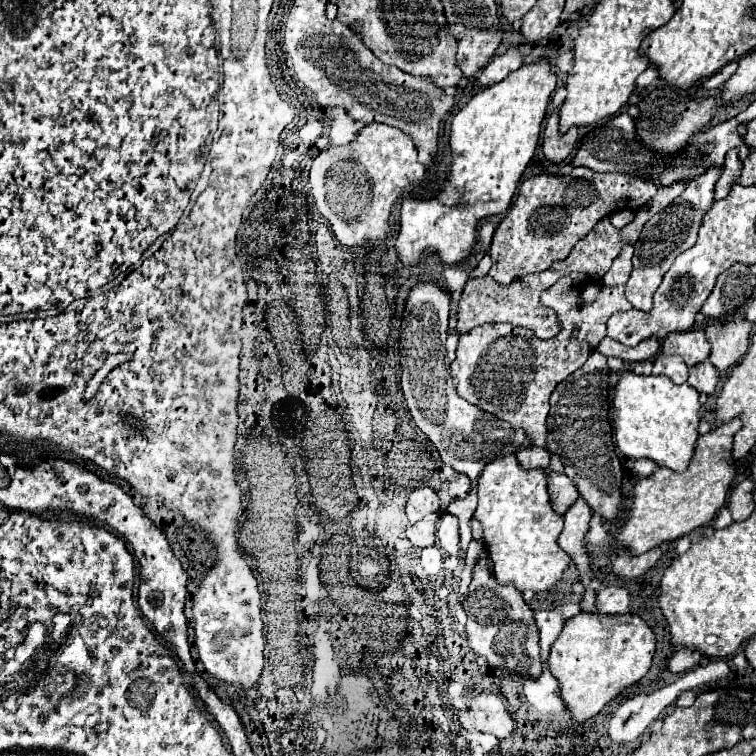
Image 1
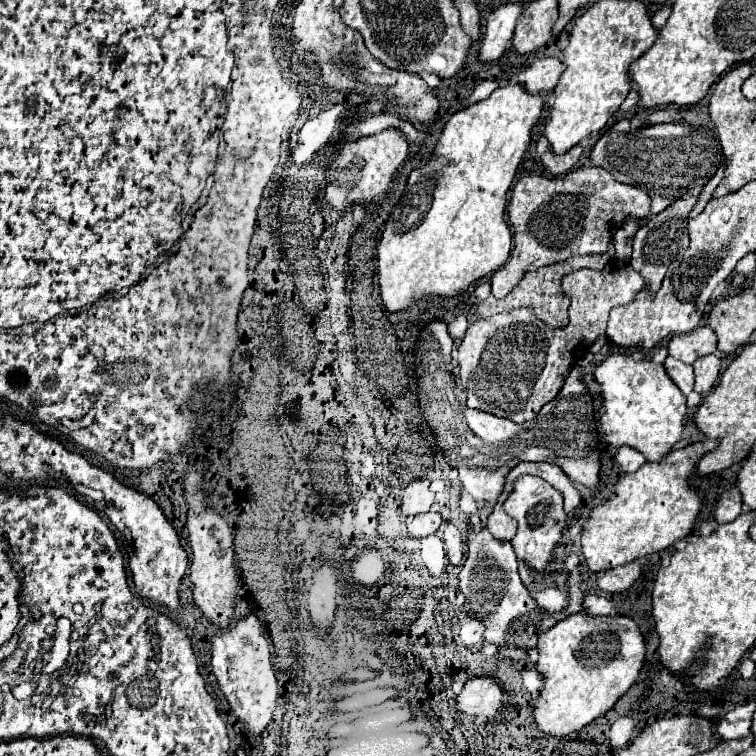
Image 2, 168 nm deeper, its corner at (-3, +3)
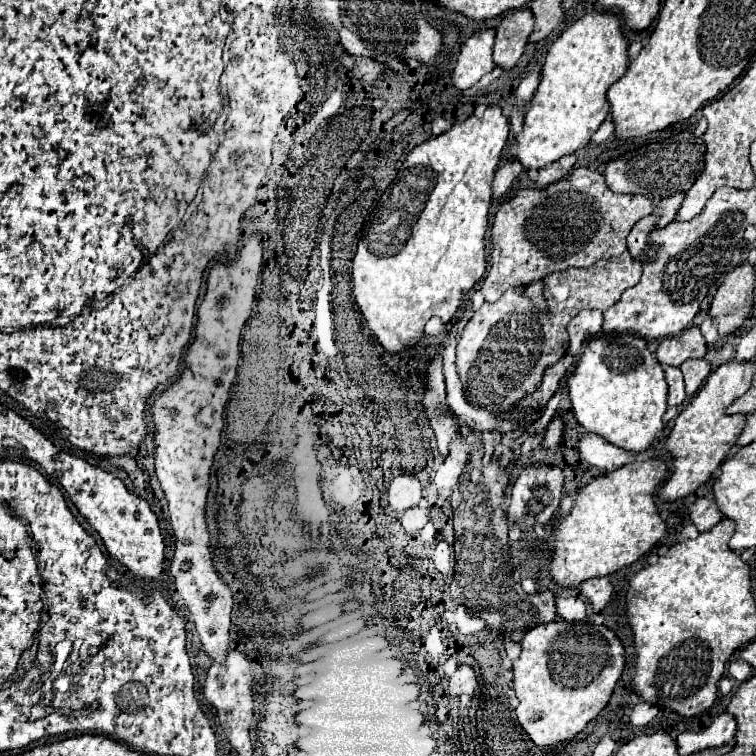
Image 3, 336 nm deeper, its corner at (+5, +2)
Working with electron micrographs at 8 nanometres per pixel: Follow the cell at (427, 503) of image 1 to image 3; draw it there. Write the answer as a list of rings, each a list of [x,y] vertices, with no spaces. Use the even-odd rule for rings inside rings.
[[[395,476],[389,484],[389,506],[397,512],[417,506],[421,500],[421,482],[415,476]]]

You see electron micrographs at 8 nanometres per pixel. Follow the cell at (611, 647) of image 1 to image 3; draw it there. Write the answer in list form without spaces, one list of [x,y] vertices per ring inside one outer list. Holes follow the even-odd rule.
[[[549,622],[537,624],[521,640],[521,656],[513,662],[513,690],[519,700],[517,722],[537,746],[551,746],[575,738],[609,702],[613,688],[623,672],[623,646],[615,632],[587,622]]]

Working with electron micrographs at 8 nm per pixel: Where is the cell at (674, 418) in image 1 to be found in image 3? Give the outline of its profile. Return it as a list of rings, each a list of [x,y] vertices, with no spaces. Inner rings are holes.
[[[611,332],[609,336],[599,334],[591,338],[585,344],[573,374],[567,378],[567,392],[569,392],[571,408],[577,422],[587,432],[599,434],[619,448],[643,452],[651,446],[651,442],[663,430],[663,414],[667,410],[667,382],[665,382],[665,374],[659,360],[649,352],[647,340],[641,336]]]

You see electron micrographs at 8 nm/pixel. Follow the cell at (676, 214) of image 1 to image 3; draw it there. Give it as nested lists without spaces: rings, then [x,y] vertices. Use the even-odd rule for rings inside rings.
[[[651,214],[651,216],[645,216],[643,220],[639,220],[635,224],[635,228],[631,230],[631,234],[627,236],[627,246],[629,246],[629,252],[633,254],[633,258],[637,258],[637,262],[643,262],[643,260],[651,260],[655,254],[651,252],[649,248],[649,232],[655,230],[655,222],[657,222],[657,216]]]

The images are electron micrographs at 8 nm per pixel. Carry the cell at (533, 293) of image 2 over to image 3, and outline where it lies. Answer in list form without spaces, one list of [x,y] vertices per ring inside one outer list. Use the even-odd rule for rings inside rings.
[[[533,282],[533,284],[529,284],[529,286],[525,288],[525,296],[527,296],[539,310],[541,310],[541,308],[545,310],[547,304],[545,304],[545,298],[543,298],[543,292],[541,292],[541,290],[543,290],[543,284],[541,284],[541,282]]]

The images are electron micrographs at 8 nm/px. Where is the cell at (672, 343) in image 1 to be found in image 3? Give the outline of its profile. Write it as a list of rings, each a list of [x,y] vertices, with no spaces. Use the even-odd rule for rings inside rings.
[[[699,328],[681,332],[679,338],[665,338],[657,348],[657,360],[667,366],[679,366],[689,358],[705,358],[707,344]]]

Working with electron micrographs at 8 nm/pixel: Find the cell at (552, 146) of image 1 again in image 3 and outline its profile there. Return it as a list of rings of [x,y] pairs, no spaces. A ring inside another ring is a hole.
[[[569,154],[565,158],[561,158],[561,160],[545,166],[545,168],[541,168],[539,170],[539,178],[537,178],[537,186],[545,188],[545,186],[549,186],[549,184],[553,184],[553,182],[557,182],[561,178],[565,178],[573,170],[573,164],[575,164],[575,156]]]

